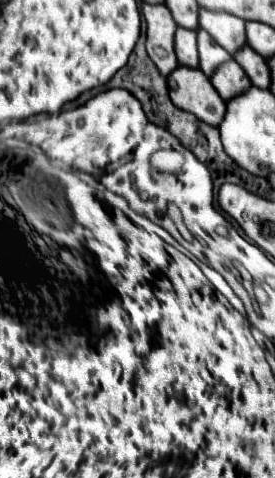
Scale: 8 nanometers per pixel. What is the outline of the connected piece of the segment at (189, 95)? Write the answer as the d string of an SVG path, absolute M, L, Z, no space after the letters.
M179 66L167 76L167 84L171 100L177 108L199 116L199 120L211 126L219 126L223 122L227 104L217 96L209 76L199 72L199 68Z

